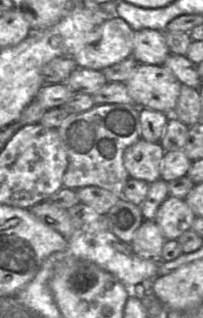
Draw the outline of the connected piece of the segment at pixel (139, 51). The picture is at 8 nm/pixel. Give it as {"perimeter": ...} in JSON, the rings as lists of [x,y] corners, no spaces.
{"perimeter":[[[153,29],[135,31],[132,57],[139,64],[163,65],[170,54],[163,32]]]}

